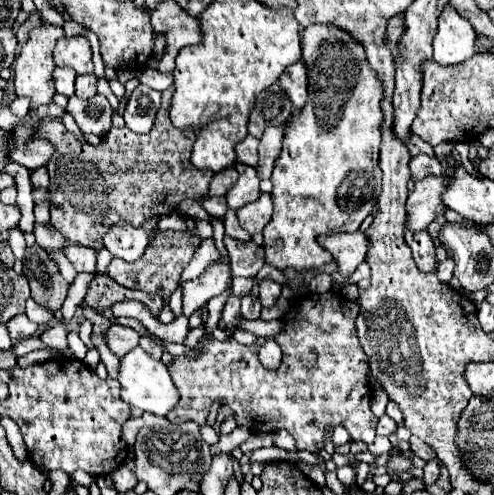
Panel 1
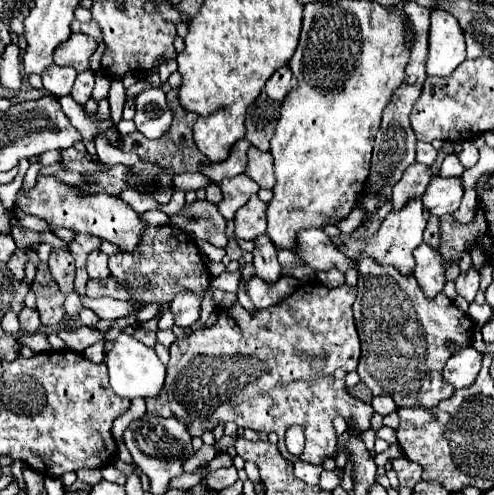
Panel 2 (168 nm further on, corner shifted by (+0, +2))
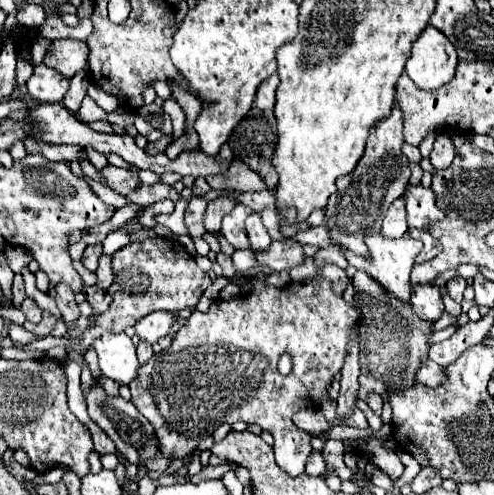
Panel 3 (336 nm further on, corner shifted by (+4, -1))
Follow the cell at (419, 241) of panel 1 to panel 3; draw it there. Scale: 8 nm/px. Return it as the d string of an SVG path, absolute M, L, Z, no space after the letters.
M425 283L423 287L415 287L411 295L411 305L413 311L427 321L437 321L443 313L443 301L439 287L433 283Z

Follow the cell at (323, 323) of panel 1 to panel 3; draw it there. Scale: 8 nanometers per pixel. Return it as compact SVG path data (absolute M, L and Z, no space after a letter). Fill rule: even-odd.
M327 265L313 281L305 285L289 283L285 287L271 287L259 281L253 281L253 285L255 291L251 295L241 295L233 301L217 299L211 303L207 313L193 311L187 319L187 325L173 337L171 347L163 349L145 365L141 365L139 377L129 385L129 389L133 405L155 427L163 455L181 459L193 453L201 439L211 435L219 425L245 421L257 423L261 429L273 435L277 465L291 477L299 477L305 471L305 463L313 449L311 435L295 427L293 415L301 409L313 409L313 403L317 407L325 401L331 401L327 393L329 385L343 367L343 359L347 357L347 343L357 323L355 307L351 307L343 299L343 293L351 285L351 279L337 265ZM283 353L287 353L293 361L293 369L289 375L281 375L277 369L279 357ZM309 359L319 361L317 373L309 371Z

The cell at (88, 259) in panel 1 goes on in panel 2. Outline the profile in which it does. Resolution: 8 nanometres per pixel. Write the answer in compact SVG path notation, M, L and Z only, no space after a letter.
M101 250L91 252L91 256L89 256L89 260L87 260L89 278L99 278L99 280L101 280L101 278L109 278L111 272L109 272L109 268L107 268L107 260L109 260L109 256L103 254Z

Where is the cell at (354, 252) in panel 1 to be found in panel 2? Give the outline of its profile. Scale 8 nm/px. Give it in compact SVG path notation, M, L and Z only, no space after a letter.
M319 228L303 230L297 234L295 254L301 258L301 262L307 268L311 268L315 272L329 270L333 266L337 266L341 272L345 272L351 266L355 266L353 260L347 260L347 256L341 256L341 252L335 248L335 244L331 244L329 236Z

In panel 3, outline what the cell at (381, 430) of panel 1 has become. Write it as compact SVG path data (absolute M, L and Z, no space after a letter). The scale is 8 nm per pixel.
M355 409L355 411L351 413L351 417L347 417L347 425L349 425L349 427L359 427L359 429L369 427L367 417L363 415L363 411L361 411L361 409Z

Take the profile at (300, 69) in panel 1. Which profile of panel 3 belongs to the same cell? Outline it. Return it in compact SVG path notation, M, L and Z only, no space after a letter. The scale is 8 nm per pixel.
M271 75L267 77L261 85L259 85L259 91L257 91L257 99L255 99L255 105L259 109L273 109L275 105L275 89L279 85L279 75Z

